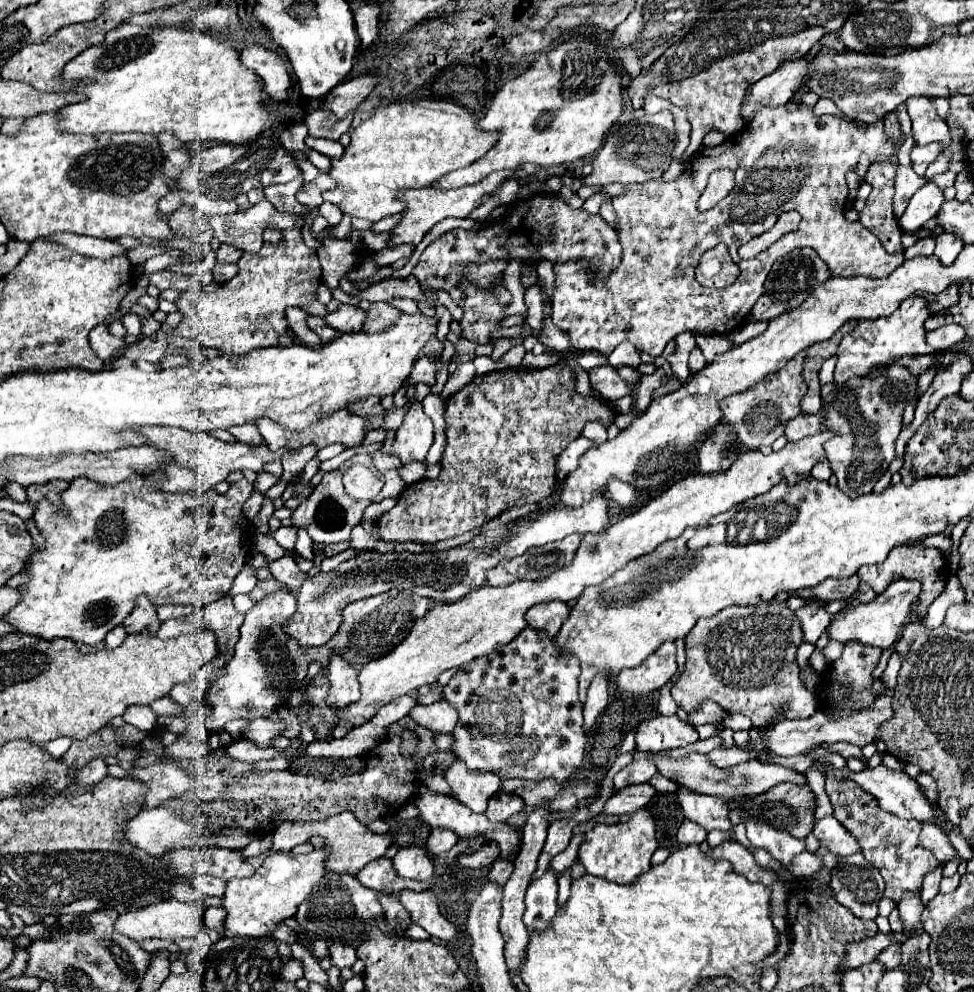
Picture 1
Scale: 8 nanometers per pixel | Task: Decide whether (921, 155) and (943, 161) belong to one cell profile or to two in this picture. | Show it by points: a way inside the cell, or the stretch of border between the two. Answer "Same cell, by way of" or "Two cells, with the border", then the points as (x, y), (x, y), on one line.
Two cells, with the border (925, 175), (927, 168), (931, 164), (933, 164), (933, 162), (935, 162), (935, 160), (940, 155), (942, 155), (943, 152)

